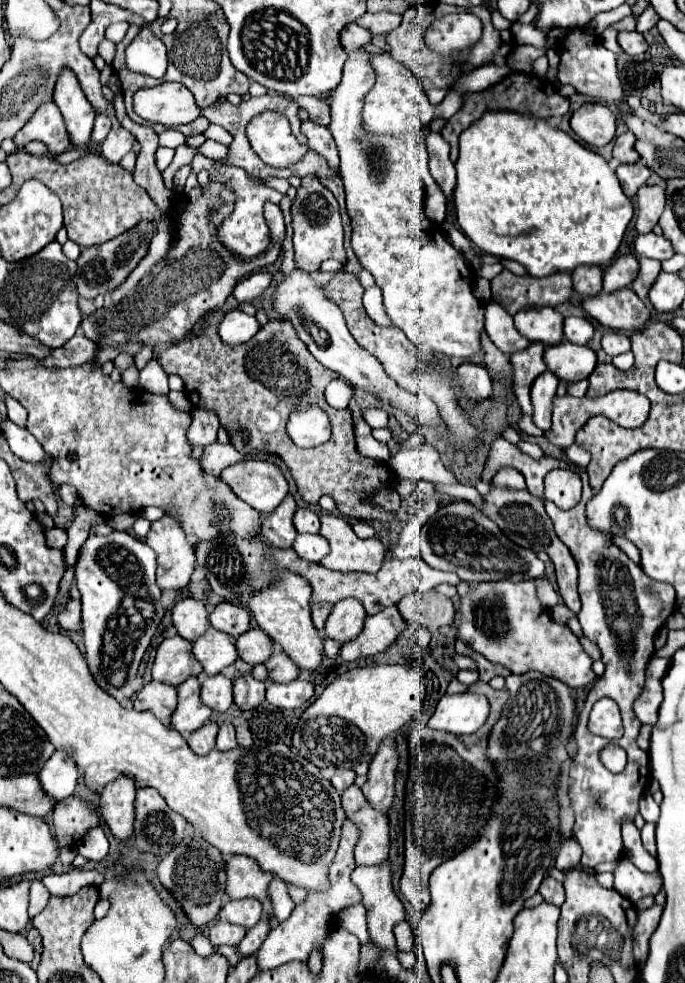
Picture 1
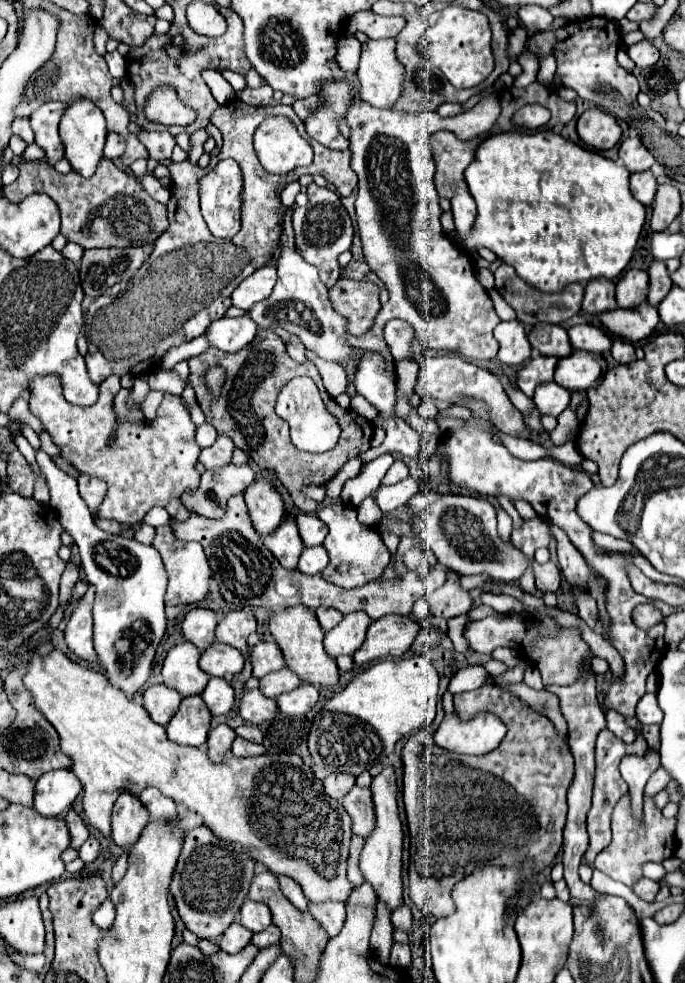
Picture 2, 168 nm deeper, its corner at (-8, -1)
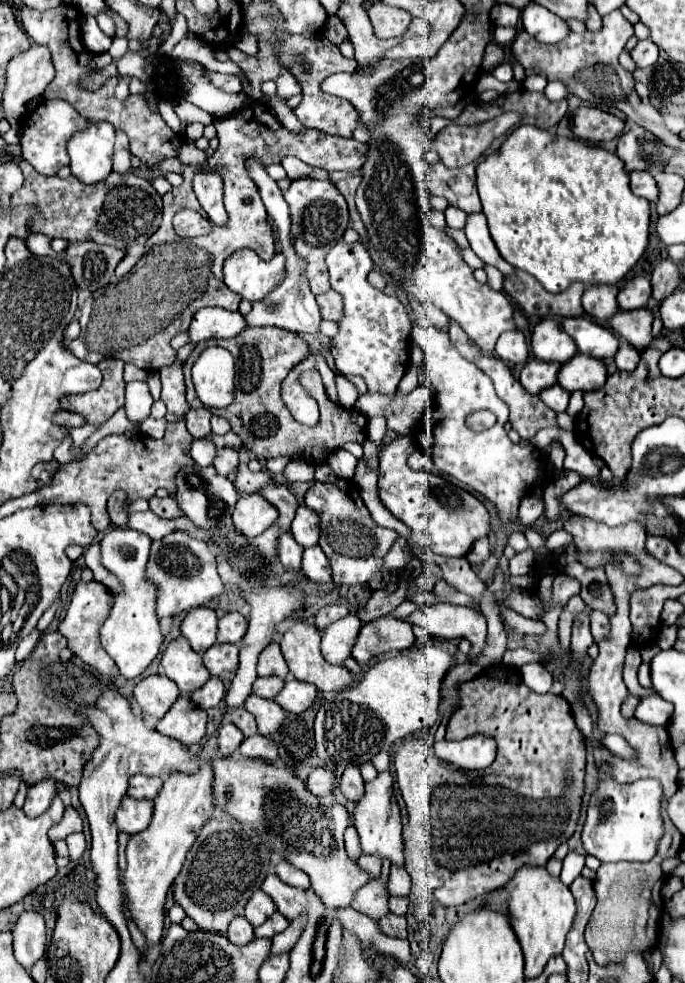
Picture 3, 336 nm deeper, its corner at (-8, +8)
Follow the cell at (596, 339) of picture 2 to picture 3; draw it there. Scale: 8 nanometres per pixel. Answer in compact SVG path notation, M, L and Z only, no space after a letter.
M573 317L563 321L563 329L577 343L579 351L597 359L613 357L619 349L619 339L587 317Z

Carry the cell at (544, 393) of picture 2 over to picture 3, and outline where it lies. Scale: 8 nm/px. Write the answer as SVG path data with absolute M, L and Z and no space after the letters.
M555 385L555 387L547 387L547 391L541 391L539 393L541 401L551 407L553 411L565 411L567 409L567 403L569 403L569 393L563 391L563 387Z

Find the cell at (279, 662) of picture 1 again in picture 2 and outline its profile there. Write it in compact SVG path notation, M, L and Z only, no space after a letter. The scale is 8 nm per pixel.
M285 666L283 670L271 672L267 678L263 678L259 690L261 690L263 696L275 700L277 696L281 696L281 694L285 694L285 692L295 690L299 684L301 684L301 680Z

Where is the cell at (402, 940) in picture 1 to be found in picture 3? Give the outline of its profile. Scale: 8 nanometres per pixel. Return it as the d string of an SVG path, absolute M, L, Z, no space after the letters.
M391 867L391 877L389 877L389 895L393 897L409 897L411 889L411 879L407 871L401 867Z

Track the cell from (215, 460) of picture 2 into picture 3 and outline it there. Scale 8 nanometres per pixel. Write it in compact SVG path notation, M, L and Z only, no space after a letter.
M221 447L221 449L217 449L213 465L219 471L219 475L229 475L229 471L239 465L239 449L237 447Z

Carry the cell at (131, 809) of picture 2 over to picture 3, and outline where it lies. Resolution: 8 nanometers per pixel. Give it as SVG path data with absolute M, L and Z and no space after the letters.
M125 795L115 813L115 823L117 823L119 831L133 835L133 833L139 833L141 829L145 829L149 825L151 817L153 817L153 801L131 799L129 795Z

